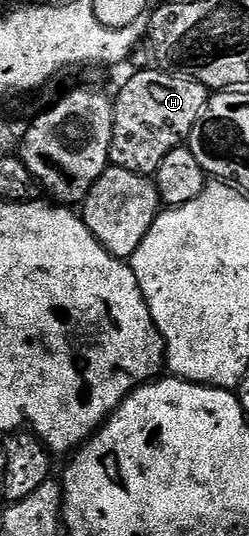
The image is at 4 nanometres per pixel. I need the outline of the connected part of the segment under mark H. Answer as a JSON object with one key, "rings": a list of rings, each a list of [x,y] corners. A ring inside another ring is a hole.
{"rings":[[[142,68],[122,86],[113,99],[112,144],[110,165],[128,172],[153,176],[160,160],[189,139],[196,120],[210,101],[211,91],[193,78],[175,76],[161,68]]]}

